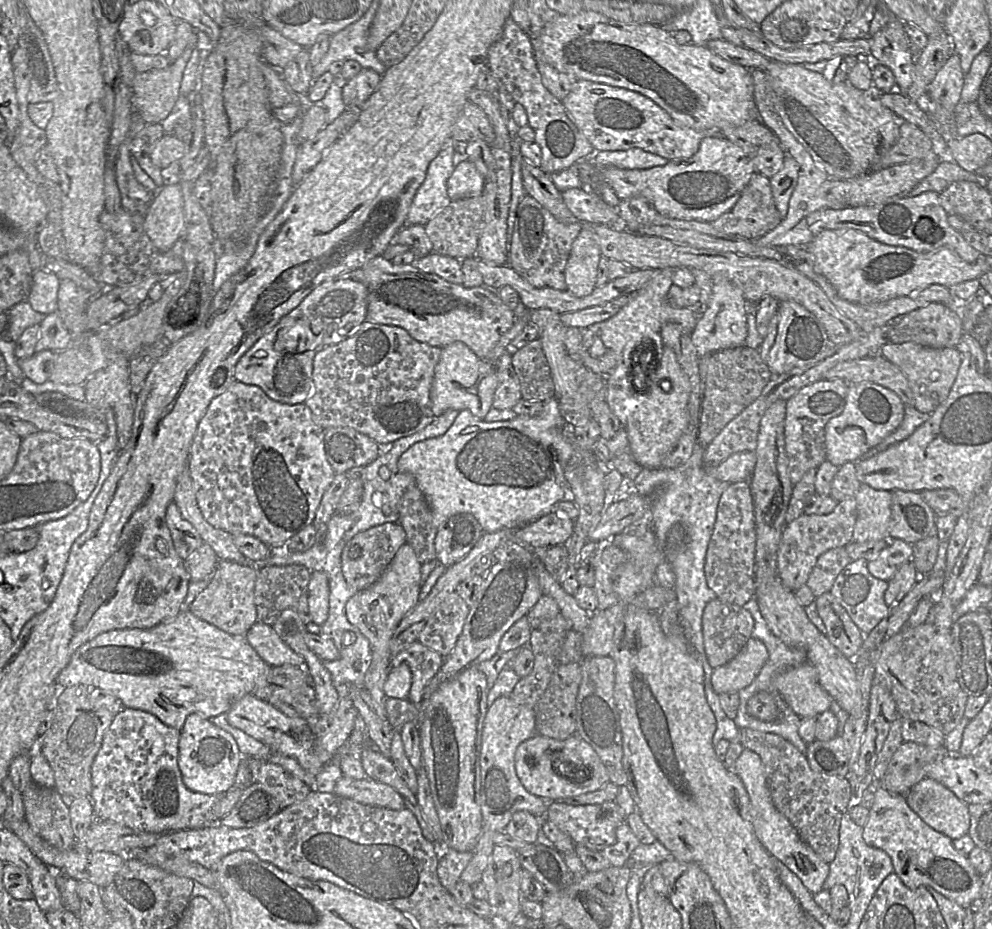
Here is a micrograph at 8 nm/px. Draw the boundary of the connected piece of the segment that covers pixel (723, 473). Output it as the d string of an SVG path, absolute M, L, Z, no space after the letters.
M738 452L719 463L709 474L722 482L749 480L756 463L755 452Z

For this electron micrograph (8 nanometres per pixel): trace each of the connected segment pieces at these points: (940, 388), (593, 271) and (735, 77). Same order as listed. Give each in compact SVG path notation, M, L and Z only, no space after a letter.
M888 343L880 351L897 366L908 380L913 395L913 406L921 413L931 415L949 396L957 378L963 355L955 348L927 348L915 343Z
M582 226L565 267L566 291L576 297L589 295L595 289L601 259L598 243L591 231Z
M582 10L549 21L539 34L545 60L557 71L577 80L588 80L638 92L664 109L679 124L704 132L723 130L758 119L751 70L727 61L708 47L681 45L672 33L650 23L623 23L601 13Z

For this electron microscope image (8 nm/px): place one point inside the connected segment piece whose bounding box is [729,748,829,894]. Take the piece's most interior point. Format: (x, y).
(776, 833)

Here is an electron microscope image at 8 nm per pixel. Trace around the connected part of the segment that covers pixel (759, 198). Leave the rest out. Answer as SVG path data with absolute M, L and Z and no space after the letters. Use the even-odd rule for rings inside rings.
M756 173L734 207L710 223L726 236L756 240L773 230L781 220L770 178Z

